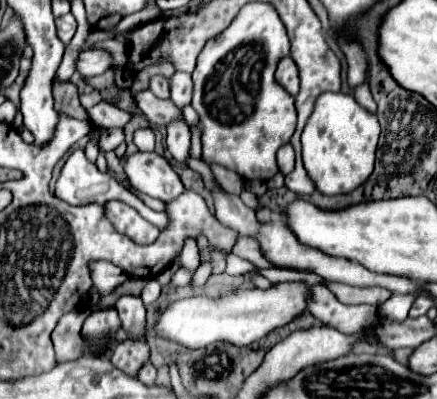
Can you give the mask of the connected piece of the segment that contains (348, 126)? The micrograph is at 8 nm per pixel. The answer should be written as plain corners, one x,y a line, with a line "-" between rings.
324,93
302,131
302,159
308,177
322,195
344,195
360,187
374,169
380,123
352,95

